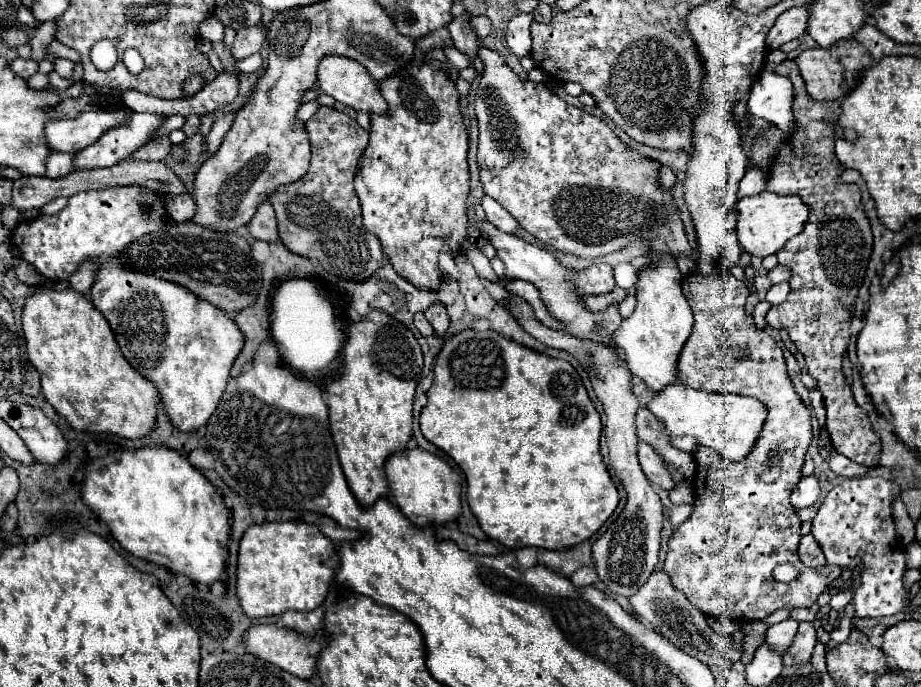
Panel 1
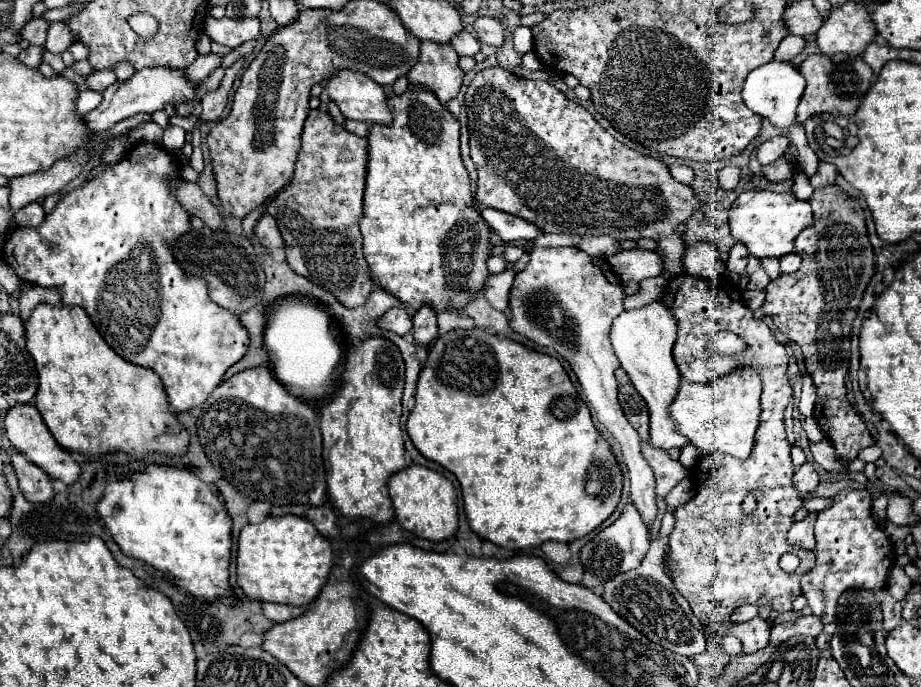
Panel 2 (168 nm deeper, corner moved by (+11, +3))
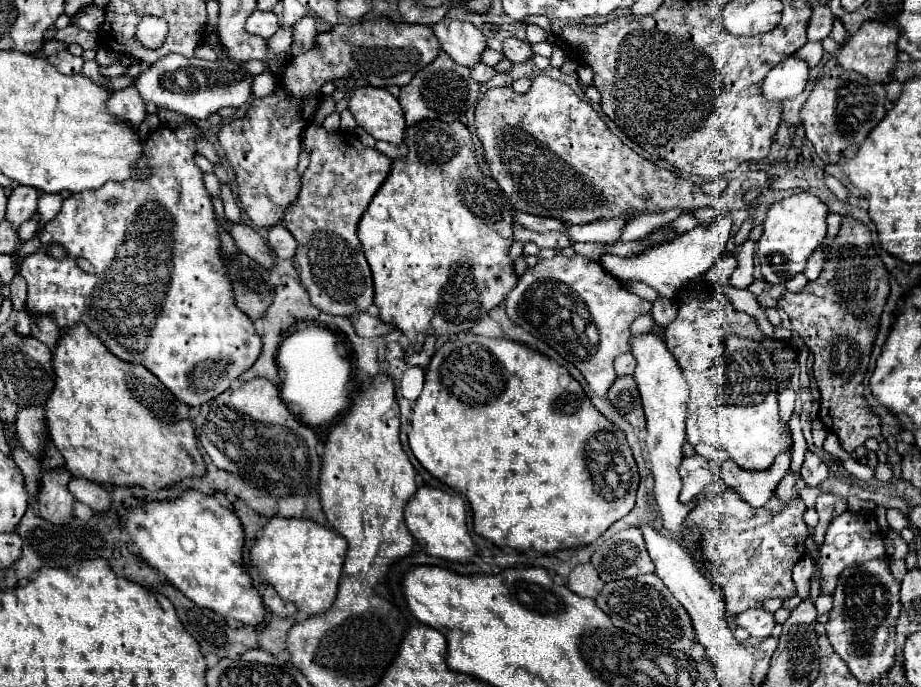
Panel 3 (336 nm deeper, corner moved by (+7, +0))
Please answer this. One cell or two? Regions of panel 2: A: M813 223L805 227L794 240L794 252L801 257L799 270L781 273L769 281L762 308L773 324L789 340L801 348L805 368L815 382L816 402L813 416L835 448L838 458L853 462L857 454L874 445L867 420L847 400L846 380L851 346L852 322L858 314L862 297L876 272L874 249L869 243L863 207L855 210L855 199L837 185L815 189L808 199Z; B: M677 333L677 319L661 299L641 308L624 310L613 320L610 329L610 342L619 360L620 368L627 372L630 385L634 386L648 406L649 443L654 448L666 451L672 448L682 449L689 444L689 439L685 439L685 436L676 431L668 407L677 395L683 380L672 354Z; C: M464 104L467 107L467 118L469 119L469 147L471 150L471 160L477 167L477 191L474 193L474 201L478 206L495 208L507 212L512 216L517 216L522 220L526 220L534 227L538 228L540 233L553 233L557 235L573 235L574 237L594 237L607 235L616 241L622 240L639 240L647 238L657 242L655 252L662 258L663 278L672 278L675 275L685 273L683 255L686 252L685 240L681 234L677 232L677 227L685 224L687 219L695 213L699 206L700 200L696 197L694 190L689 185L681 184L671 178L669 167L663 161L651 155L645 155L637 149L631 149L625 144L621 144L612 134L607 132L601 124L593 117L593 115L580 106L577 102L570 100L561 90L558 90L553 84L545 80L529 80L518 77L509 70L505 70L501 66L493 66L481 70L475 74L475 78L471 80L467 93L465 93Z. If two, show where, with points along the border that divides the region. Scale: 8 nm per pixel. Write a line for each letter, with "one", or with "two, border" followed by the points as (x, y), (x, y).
A: one
B: one
C: one

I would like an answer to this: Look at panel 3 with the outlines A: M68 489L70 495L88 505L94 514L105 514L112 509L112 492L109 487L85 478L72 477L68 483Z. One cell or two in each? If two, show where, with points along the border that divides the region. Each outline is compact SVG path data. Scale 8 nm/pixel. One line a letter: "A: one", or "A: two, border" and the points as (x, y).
A: one

